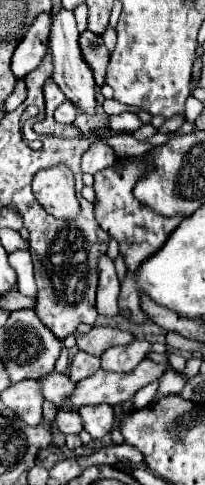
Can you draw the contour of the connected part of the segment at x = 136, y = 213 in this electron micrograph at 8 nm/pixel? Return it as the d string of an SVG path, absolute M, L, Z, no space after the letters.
M127 157L127 169L115 169L107 167L99 173L95 173L95 219L99 225L119 243L119 253L125 259L127 269L137 269L155 249L163 247L163 241L171 235L171 231L185 219L185 215L179 217L157 217L157 213L151 213L147 205L139 205L133 195L135 181L147 173L147 165L151 165L151 157Z

